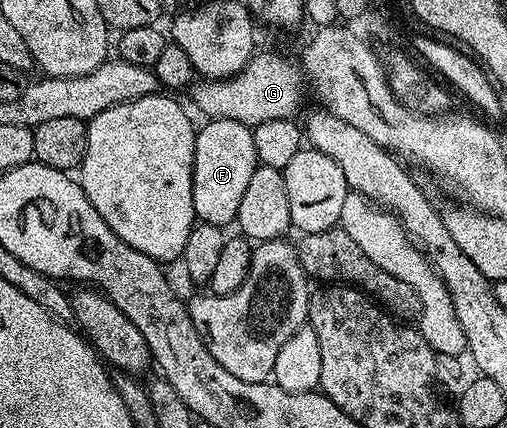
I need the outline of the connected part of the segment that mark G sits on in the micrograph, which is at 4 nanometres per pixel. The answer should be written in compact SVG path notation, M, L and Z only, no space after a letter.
M259 51L234 76L226 79L203 79L193 85L193 92L194 104L203 112L203 117L212 120L231 120L232 122L253 126L260 122L272 122L272 118L292 120L299 115L297 112L298 107L302 104L302 76L298 73L298 68L292 61L285 60L284 57L277 56L274 52L261 53Z

